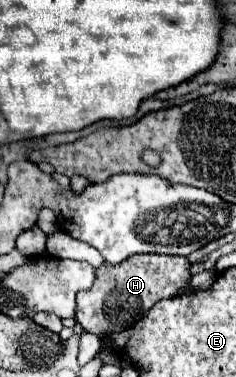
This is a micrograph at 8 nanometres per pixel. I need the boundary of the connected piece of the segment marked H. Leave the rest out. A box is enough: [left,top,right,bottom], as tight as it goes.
[75,255,189,335]

